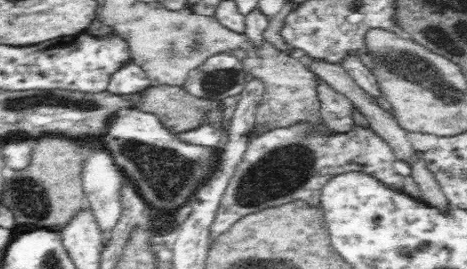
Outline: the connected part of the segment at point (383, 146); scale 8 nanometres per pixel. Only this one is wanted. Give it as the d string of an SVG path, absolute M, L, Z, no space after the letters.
M304 122L254 136L244 158L236 164L230 184L222 196L220 210L210 228L210 240L214 242L220 234L226 234L238 220L266 208L292 204L294 200L304 200L310 206L318 206L324 184L334 176L346 172L370 174L388 188L400 192L404 190L406 178L396 172L396 160L396 152L372 128L364 130L360 126L354 126L344 134L320 136L314 128L310 128L310 124Z

